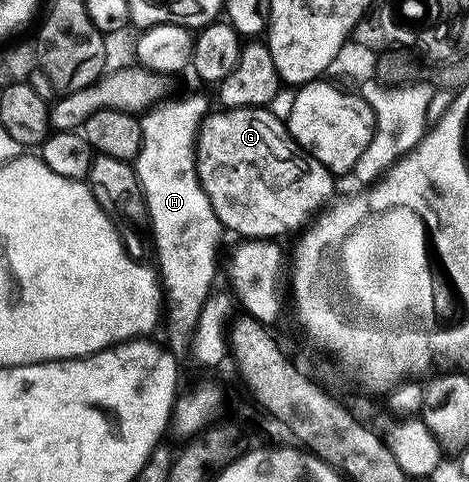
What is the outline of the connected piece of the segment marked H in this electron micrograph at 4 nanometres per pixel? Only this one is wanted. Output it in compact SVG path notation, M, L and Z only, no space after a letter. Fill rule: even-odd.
M199 93L175 97L172 101L165 100L152 104L142 114L143 138L133 164L135 178L139 180L139 191L143 194L146 216L151 216L151 233L155 236L153 249L159 252L157 264L165 290L165 329L167 325L167 337L171 340L169 349L176 358L183 359L186 353L188 356L192 352L197 319L201 319L201 307L205 307L205 299L216 284L215 260L219 257L219 236L224 236L225 230L209 203L209 195L199 182L199 171L195 166L196 146L200 140L199 126L209 112L207 101Z

